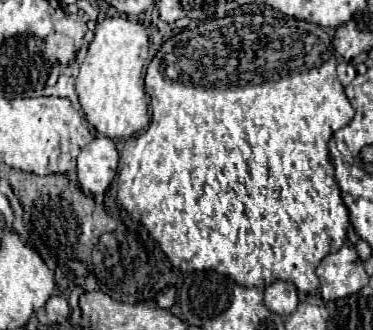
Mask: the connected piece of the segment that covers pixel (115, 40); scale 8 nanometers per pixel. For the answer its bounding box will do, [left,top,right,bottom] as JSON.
[75,17,149,139]

